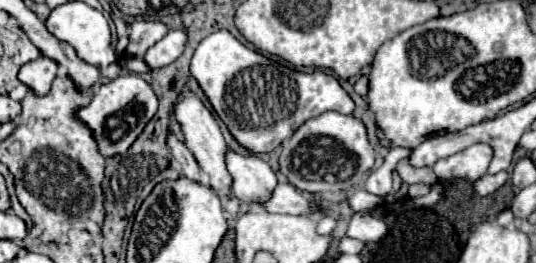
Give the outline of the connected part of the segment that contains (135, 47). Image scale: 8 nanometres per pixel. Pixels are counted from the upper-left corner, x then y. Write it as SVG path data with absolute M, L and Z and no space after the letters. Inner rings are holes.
M152 20L132 22L130 34L128 34L130 42L128 42L126 52L136 58L142 58L150 46L154 46L158 40L166 36L166 32L168 32L166 24L160 24L160 22L152 22Z

